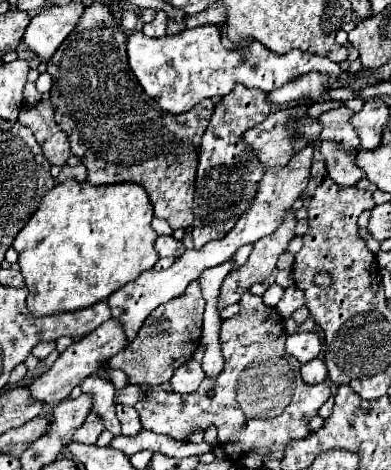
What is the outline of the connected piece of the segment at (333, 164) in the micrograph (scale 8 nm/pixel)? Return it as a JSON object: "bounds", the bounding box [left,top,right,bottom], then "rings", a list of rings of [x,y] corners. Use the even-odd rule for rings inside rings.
{"bounds":[320,141,364,185],"rings":[[[322,141],[320,153],[324,157],[328,175],[338,185],[356,185],[358,179],[364,177],[364,171],[356,165],[356,151],[358,149],[340,149],[340,145]]]}

